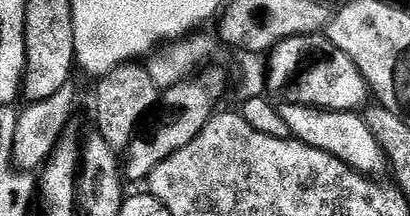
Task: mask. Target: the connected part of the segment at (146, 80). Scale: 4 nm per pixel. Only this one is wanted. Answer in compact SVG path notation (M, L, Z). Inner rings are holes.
M132 61L119 64L108 73L107 77L99 78L95 83L97 85L88 103L88 109L96 123L95 130L112 151L125 152L129 141L136 133L136 123L140 115L155 102L156 104L159 102L159 88L152 84L152 78L146 69L141 64Z

